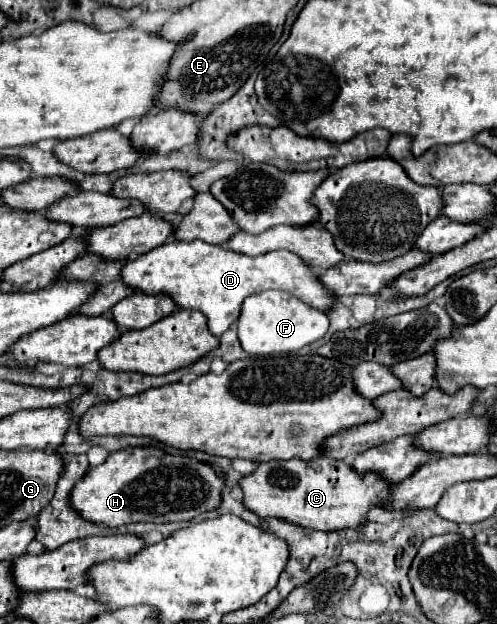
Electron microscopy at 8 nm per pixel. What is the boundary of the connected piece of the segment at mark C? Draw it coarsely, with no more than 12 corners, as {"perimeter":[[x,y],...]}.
{"perimeter":[[345,461],[261,463],[245,507],[309,529],[365,525],[391,485]]}

